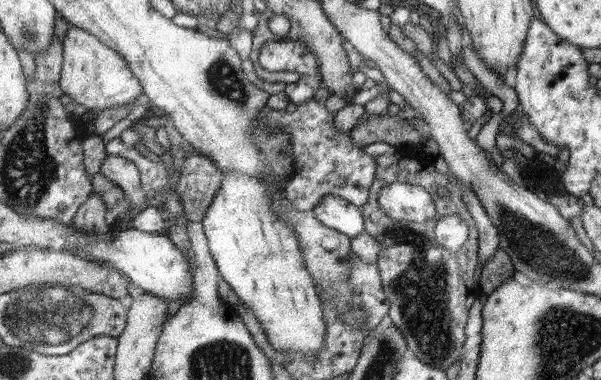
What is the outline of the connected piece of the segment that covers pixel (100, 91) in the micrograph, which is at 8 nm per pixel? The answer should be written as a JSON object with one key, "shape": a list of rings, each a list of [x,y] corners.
{"shape":[[[69,24],[69,30],[62,42],[64,64],[63,72],[60,74],[60,86],[64,94],[70,96],[77,104],[86,106],[92,111],[107,110],[130,105],[144,92],[143,84],[128,62],[125,62],[123,55],[117,54],[112,47],[105,46],[96,35]]]}

